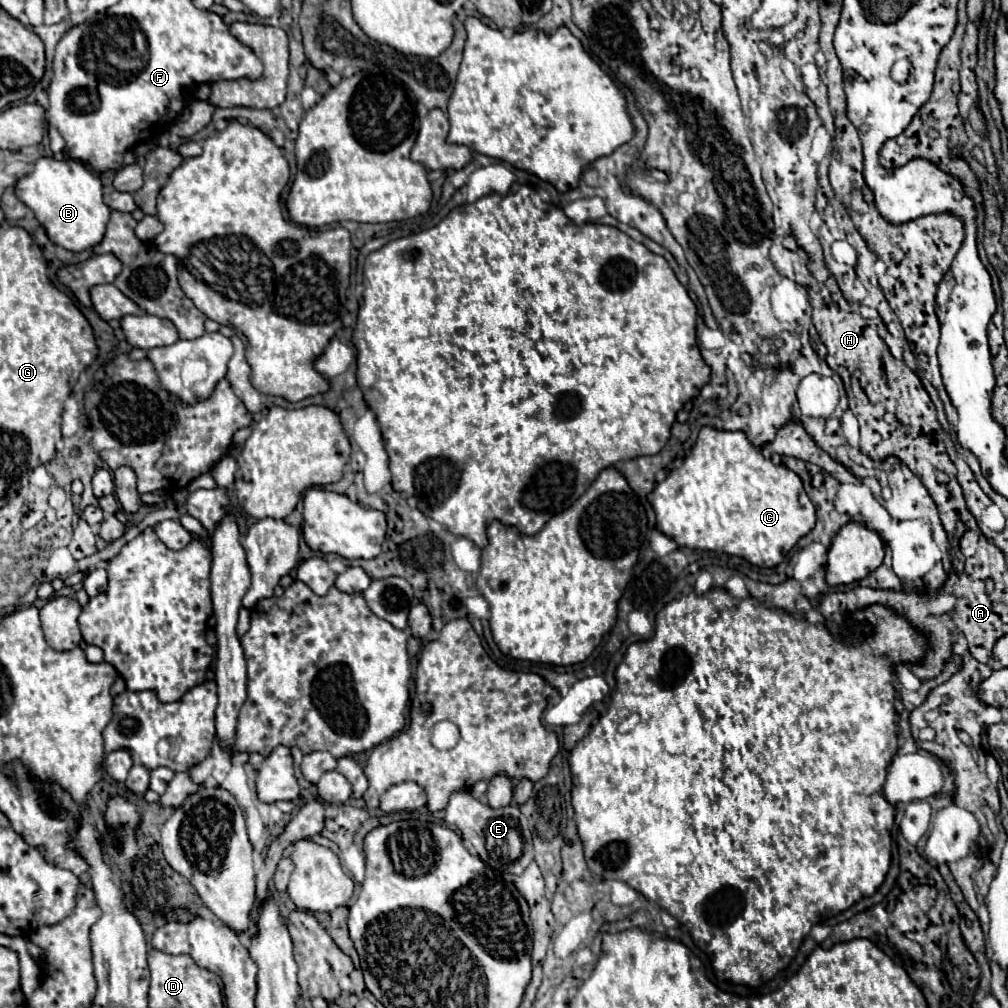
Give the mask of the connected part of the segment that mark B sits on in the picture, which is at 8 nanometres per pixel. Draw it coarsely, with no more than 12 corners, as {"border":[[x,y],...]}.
{"border":[[42,157],[16,195],[52,243],[102,241],[110,209],[82,163]]}

